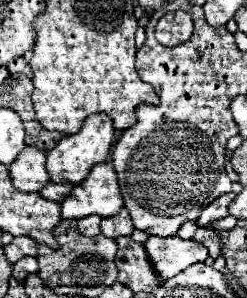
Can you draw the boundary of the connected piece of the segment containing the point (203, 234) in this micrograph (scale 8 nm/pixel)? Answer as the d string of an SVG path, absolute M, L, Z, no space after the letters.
M201 227L201 229L197 229L197 233L195 233L193 239L199 241L199 243L203 243L209 249L209 255L213 259L217 259L221 255L221 237L219 237L217 231L207 229L207 227Z

